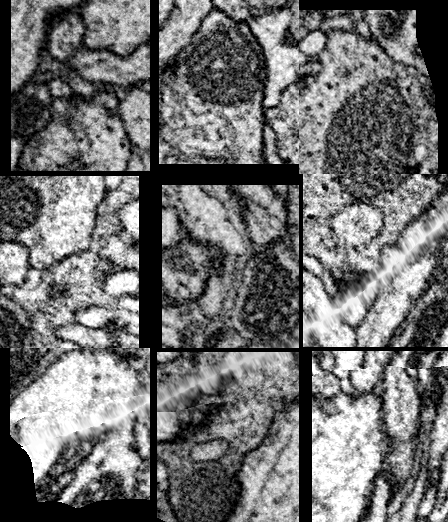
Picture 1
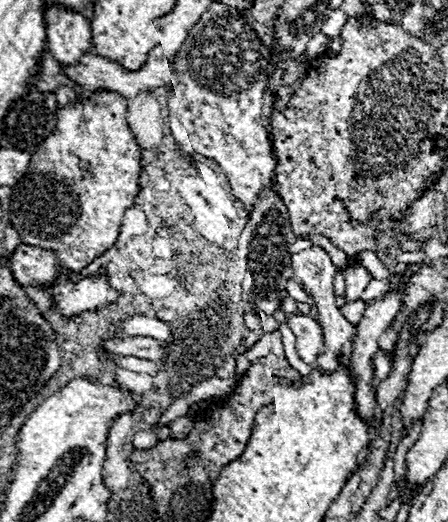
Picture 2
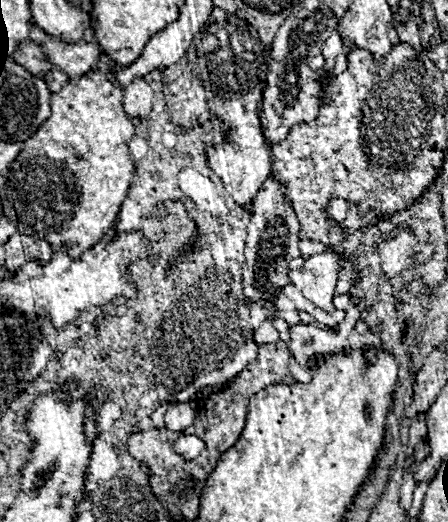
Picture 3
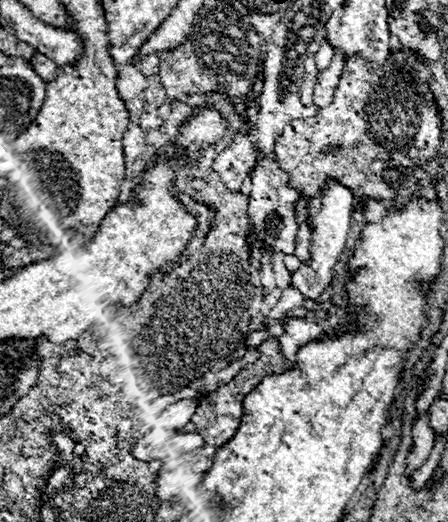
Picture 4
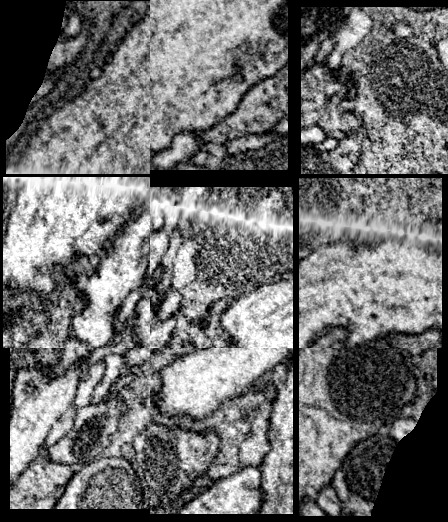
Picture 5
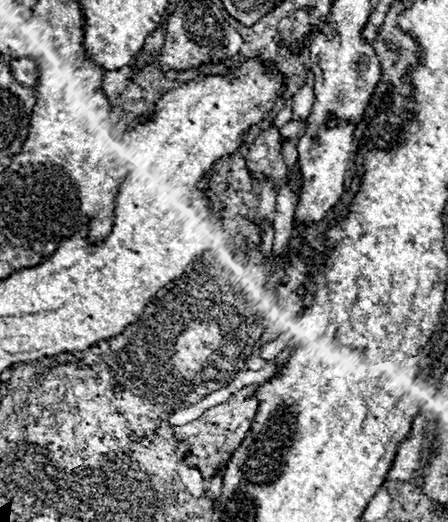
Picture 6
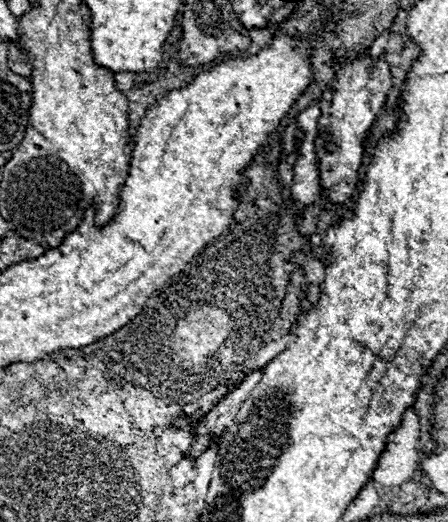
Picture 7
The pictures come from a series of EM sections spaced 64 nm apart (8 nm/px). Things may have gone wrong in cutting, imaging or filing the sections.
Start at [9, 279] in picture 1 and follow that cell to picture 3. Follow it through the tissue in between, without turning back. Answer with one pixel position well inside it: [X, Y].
[19, 249]

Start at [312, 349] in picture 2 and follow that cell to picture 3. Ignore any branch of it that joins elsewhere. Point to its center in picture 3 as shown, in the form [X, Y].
[308, 342]

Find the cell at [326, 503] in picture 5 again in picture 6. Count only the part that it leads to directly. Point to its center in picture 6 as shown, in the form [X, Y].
[26, 71]

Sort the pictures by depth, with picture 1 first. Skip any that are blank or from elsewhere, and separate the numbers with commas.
1, 2, 3, 4, 5, 6, 7

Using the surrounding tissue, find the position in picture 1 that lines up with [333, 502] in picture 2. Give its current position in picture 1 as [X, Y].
[365, 511]

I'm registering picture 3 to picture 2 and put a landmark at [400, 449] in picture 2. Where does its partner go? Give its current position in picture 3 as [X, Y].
[404, 460]

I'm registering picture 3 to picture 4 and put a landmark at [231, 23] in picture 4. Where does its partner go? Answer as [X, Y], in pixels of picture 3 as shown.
[234, 29]

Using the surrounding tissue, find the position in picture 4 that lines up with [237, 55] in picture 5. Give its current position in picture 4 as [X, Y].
[259, 454]

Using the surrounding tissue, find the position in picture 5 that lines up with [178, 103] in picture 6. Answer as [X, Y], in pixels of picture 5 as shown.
[204, 413]

